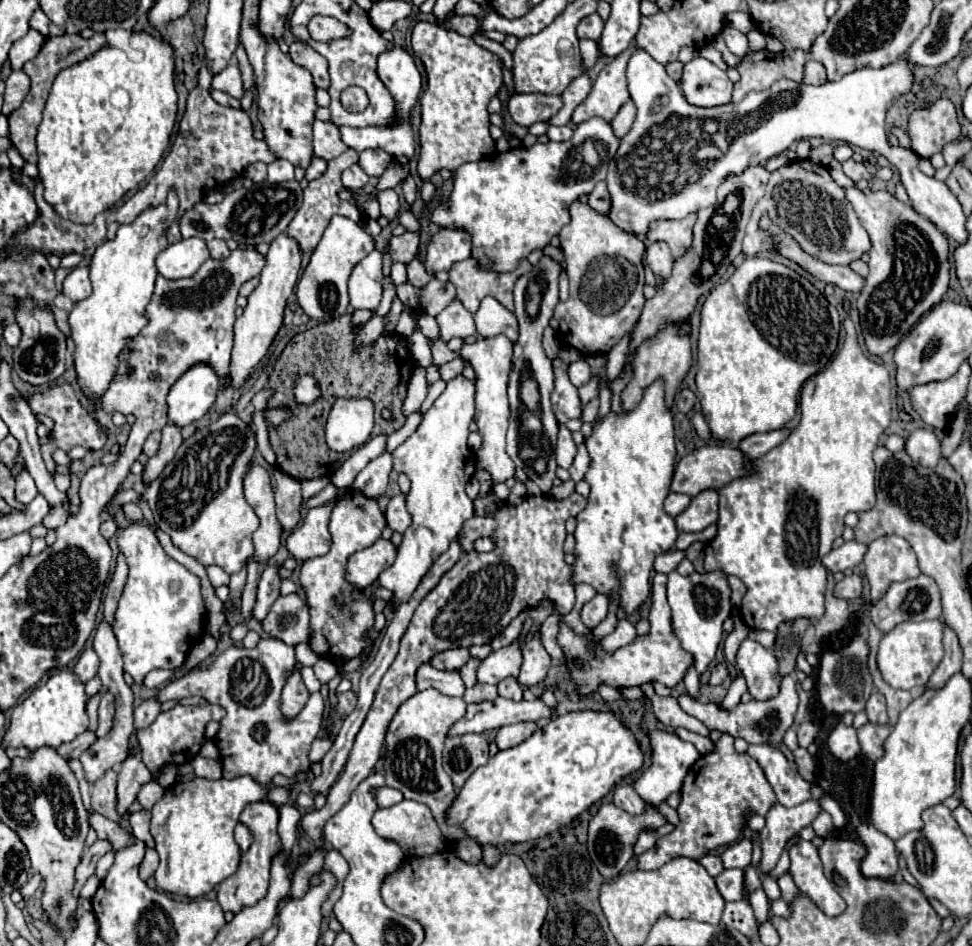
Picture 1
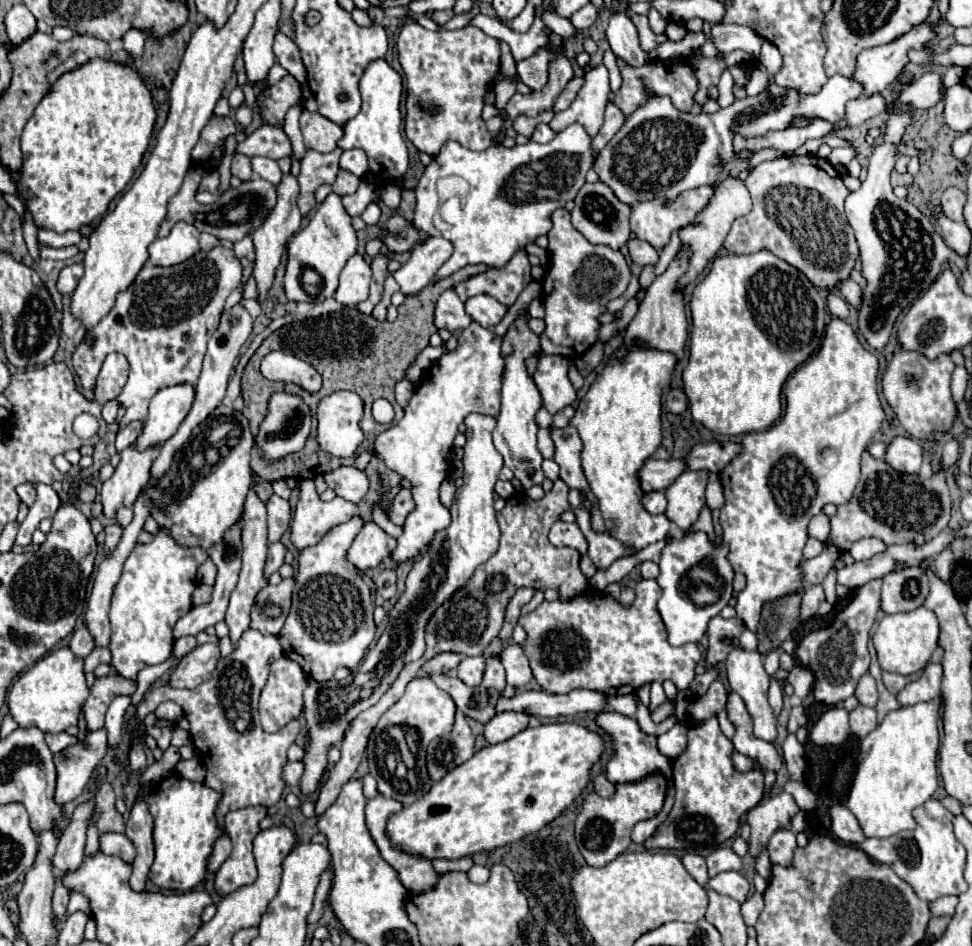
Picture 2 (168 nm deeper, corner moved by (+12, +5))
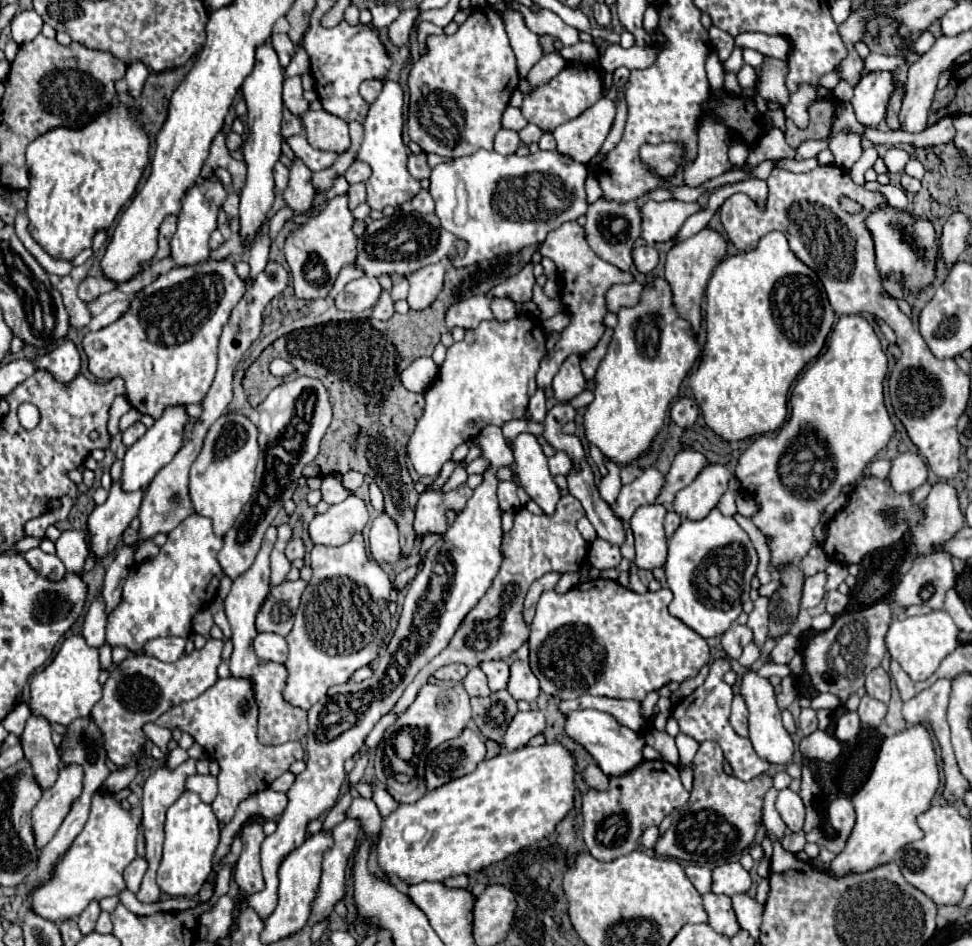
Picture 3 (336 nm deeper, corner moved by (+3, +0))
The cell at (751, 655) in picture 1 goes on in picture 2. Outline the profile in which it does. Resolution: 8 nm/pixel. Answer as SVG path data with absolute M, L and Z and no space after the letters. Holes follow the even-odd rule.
M738 644L732 648L732 652L728 654L726 658L726 672L728 672L728 682L730 682L730 690L736 692L750 716L752 716L752 722L754 722L754 732L758 738L762 740L768 740L768 742L774 742L776 738L776 718L772 716L772 708L768 704L768 686L770 686L770 676L766 674L764 670L764 664L762 664L762 656L758 650L746 650L746 648L740 648Z

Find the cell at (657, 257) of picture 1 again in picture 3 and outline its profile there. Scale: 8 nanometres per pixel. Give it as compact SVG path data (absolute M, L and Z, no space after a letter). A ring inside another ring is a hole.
M637 245L633 249L633 263L639 273L645 273L645 275L651 273L657 267L657 261L659 261L659 255L651 245Z

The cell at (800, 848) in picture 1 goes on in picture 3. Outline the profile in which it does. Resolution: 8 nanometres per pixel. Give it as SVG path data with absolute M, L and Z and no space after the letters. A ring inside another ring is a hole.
M799 831L799 833L785 835L785 837L781 839L781 845L783 845L783 849L789 851L789 853L799 853L799 851L803 851L803 847L805 847L805 833Z

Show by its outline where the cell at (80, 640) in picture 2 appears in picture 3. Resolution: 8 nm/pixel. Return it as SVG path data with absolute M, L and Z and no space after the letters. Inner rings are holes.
M97 595L93 599L93 603L89 605L89 611L87 611L85 623L83 623L83 637L89 645L101 647L105 643L105 623L107 623L105 599L103 599L103 595Z

